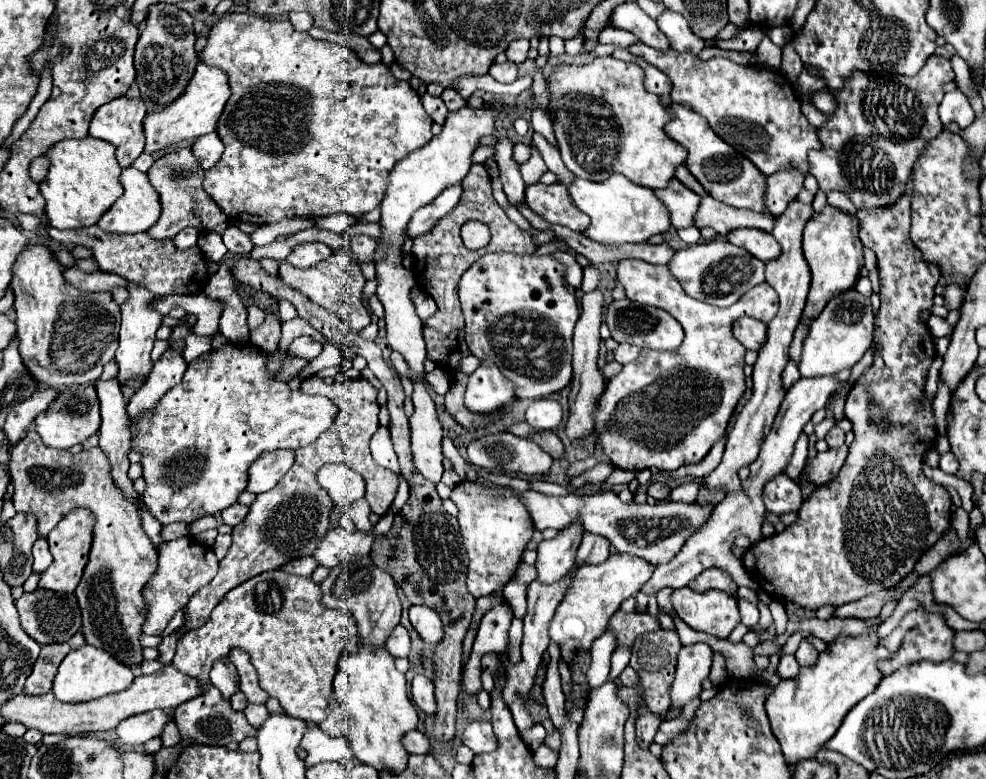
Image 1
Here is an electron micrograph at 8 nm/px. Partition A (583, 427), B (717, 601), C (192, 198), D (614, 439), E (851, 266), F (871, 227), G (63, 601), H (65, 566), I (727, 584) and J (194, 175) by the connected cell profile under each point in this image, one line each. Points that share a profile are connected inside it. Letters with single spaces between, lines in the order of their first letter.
A
B
C J
D
E
F
G
H
I

